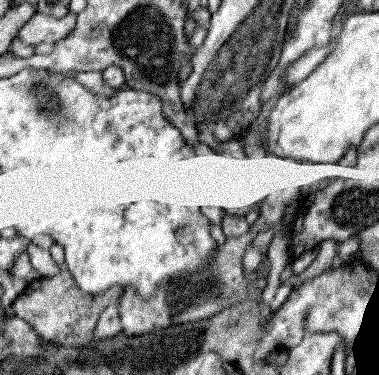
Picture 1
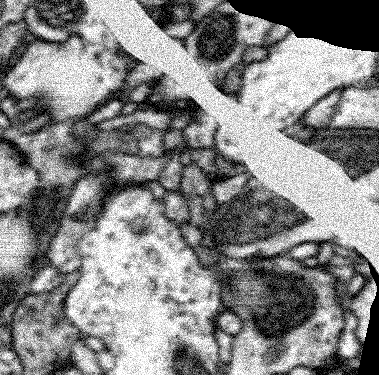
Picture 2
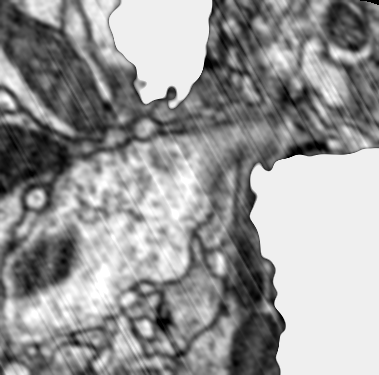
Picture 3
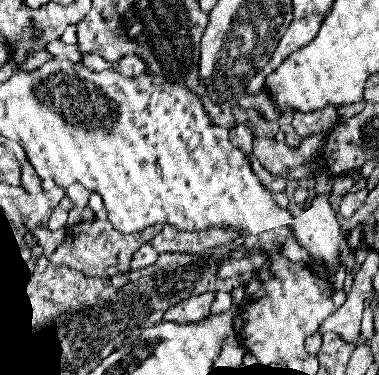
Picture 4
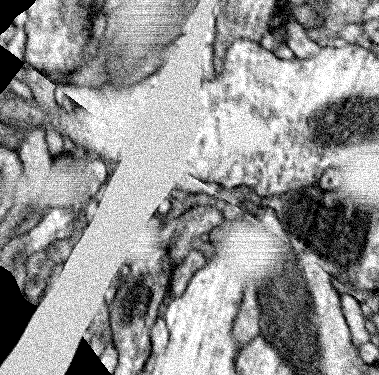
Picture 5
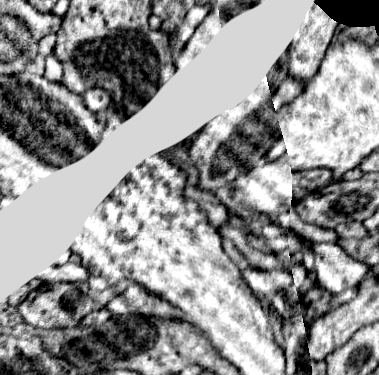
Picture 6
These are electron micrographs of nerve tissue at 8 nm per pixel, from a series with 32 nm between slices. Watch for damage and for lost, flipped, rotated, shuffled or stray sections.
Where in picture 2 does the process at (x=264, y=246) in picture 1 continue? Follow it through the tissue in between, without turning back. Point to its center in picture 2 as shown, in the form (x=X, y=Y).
(x=173, y=138)

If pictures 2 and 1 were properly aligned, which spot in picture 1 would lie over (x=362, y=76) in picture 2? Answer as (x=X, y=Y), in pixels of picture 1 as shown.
(x=345, y=26)

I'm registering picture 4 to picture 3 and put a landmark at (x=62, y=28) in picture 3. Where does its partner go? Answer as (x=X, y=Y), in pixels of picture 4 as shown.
(x=298, y=20)

